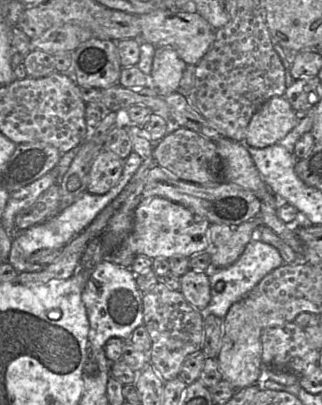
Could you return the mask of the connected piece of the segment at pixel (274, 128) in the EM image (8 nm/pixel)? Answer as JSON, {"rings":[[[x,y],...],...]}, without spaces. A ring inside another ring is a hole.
{"rings":[[[275,96],[266,101],[253,115],[247,127],[245,142],[255,148],[265,148],[287,140],[287,135],[296,125],[296,111],[284,96]]]}

